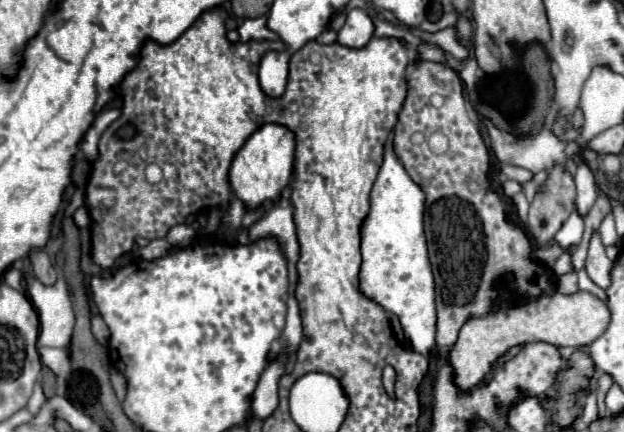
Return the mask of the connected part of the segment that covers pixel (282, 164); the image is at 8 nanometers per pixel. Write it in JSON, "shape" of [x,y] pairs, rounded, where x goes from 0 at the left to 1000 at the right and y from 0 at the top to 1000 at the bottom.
{"shape":[[[425,285],[396,322],[396,331],[377,359],[367,391],[370,438],[377,456],[389,465],[393,484],[412,484],[425,465],[441,465],[450,456],[454,438],[463,428],[466,414],[470,354],[473,354],[470,308],[454,289]]]}

